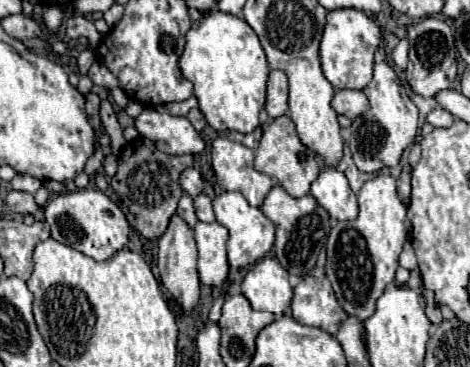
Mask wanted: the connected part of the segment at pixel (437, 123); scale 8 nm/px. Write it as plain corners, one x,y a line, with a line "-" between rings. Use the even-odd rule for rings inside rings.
433,109
427,117
427,121
433,125
433,127
451,127
453,125
453,115
447,113
445,109

